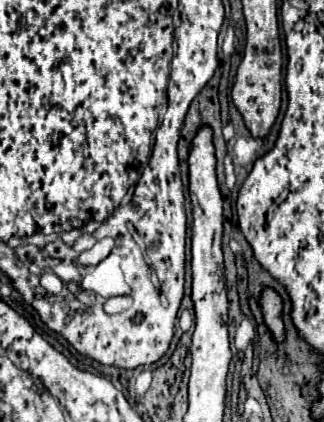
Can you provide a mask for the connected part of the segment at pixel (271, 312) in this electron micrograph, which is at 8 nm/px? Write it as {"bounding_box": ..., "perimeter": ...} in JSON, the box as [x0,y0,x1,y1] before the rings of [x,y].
{"bounding_box":[260,289,284,341],"perimeter":[[[266,289],[266,291],[262,293],[260,305],[262,305],[262,313],[264,313],[264,319],[266,319],[266,325],[270,327],[272,335],[280,341],[280,337],[284,337],[284,325],[282,325],[282,319],[280,319],[282,299],[278,297],[276,291]]]}

